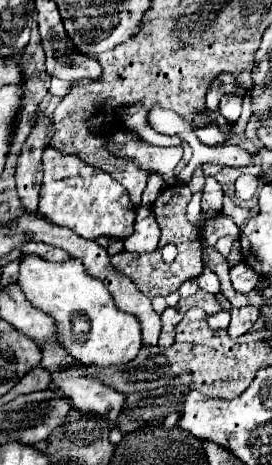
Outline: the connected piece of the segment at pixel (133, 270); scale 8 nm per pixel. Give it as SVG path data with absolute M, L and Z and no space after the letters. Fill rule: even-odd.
M185 184L167 186L157 196L157 200L151 204L151 210L153 210L153 214L159 222L159 228L161 228L159 248L155 248L155 252L143 252L143 254L137 254L137 252L131 254L131 252L123 250L123 252L117 252L111 256L111 264L119 272L129 276L135 282L135 286L149 298L167 296L167 294L175 292L185 280L197 278L203 272L203 240L199 236L199 230L185 218L185 210L187 210L189 200L191 200L189 186L185 186ZM167 244L177 246L177 258L171 264L163 262L163 258L161 258L161 250Z

